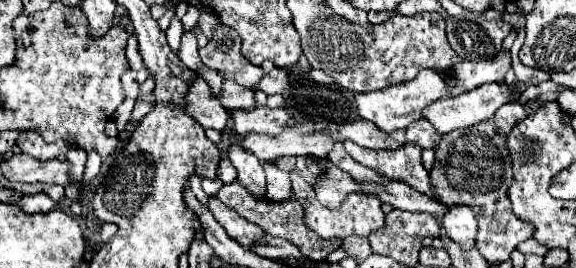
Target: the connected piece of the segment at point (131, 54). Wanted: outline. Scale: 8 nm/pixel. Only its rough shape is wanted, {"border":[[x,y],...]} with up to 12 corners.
{"border":[[132,33],[126,57],[133,70],[145,69],[137,35]]}

